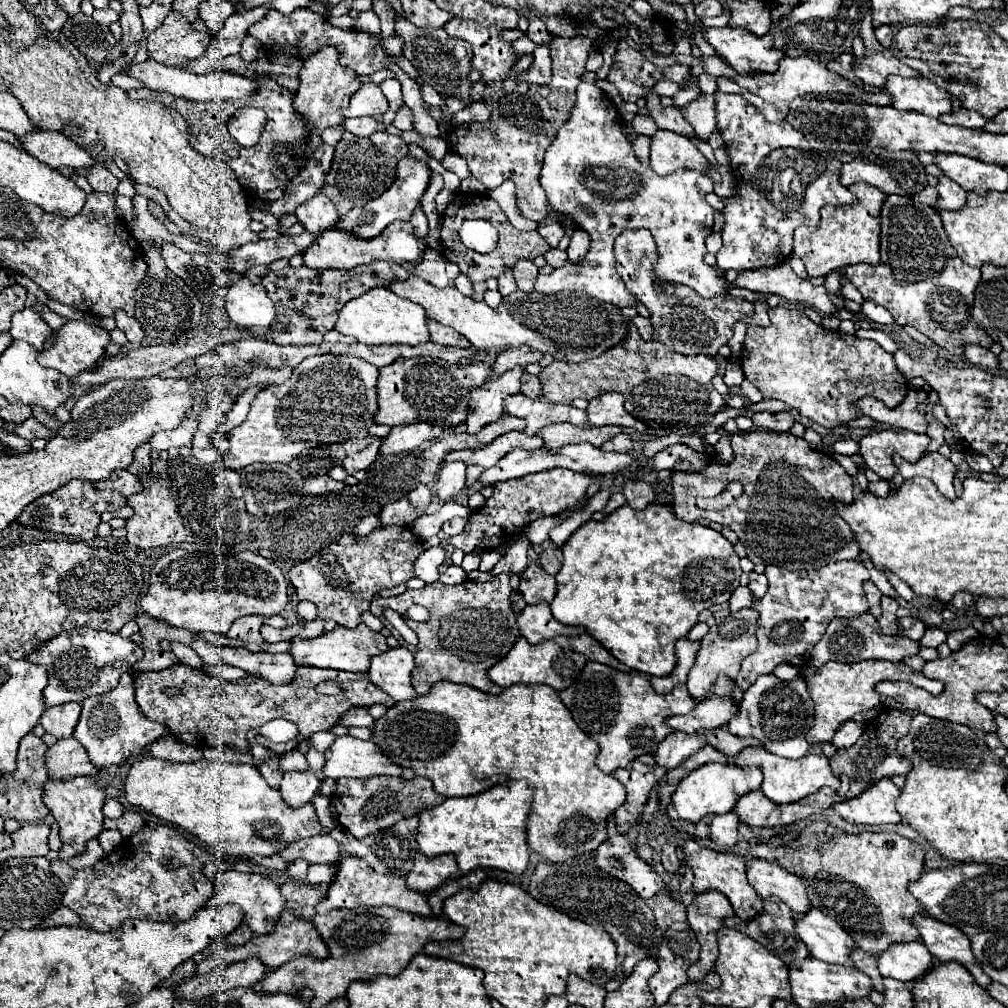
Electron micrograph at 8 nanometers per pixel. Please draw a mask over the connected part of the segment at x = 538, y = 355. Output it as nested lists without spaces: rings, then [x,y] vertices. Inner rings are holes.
[[[519,346],[519,348],[507,348],[503,352],[499,352],[495,364],[493,364],[493,372],[491,378],[501,376],[503,372],[511,370],[511,366],[527,366],[531,362],[539,362],[543,358],[543,352],[531,348],[531,346]]]

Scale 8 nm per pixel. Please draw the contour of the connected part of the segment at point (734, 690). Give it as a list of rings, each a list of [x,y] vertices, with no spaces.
[[[717,678],[715,686],[713,686],[713,692],[719,694],[719,696],[731,696],[733,700],[739,700],[739,702],[741,702],[741,694],[743,694],[743,692],[735,686],[735,682],[729,680],[729,678]]]

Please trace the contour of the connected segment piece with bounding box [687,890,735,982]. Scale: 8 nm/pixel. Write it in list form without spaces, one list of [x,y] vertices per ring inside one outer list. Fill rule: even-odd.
[[[715,890],[697,894],[691,906],[687,906],[687,922],[701,944],[699,960],[687,970],[691,982],[701,980],[713,968],[717,960],[717,930],[723,926],[723,918],[733,914],[727,898]]]

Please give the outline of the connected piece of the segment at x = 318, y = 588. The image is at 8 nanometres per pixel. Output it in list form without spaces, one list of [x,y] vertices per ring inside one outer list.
[[[387,526],[373,530],[365,538],[343,534],[309,560],[297,564],[289,572],[289,580],[297,590],[299,600],[317,604],[317,614],[327,620],[335,620],[339,626],[355,628],[361,624],[361,614],[369,610],[375,594],[387,588],[395,588],[413,578],[413,562],[421,552],[421,544],[415,540],[407,526]]]

